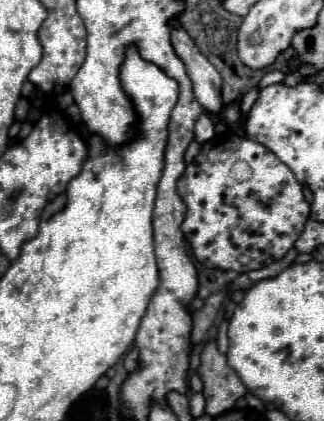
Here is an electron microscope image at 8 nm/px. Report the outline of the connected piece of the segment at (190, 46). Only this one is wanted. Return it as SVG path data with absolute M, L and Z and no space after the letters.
M171 20L171 44L173 44L173 50L177 52L177 56L183 60L183 64L187 68L187 76L193 82L193 90L197 88L195 90L197 102L213 114L221 112L221 108L223 108L221 74L197 50L195 42L187 36L185 28L177 20Z

